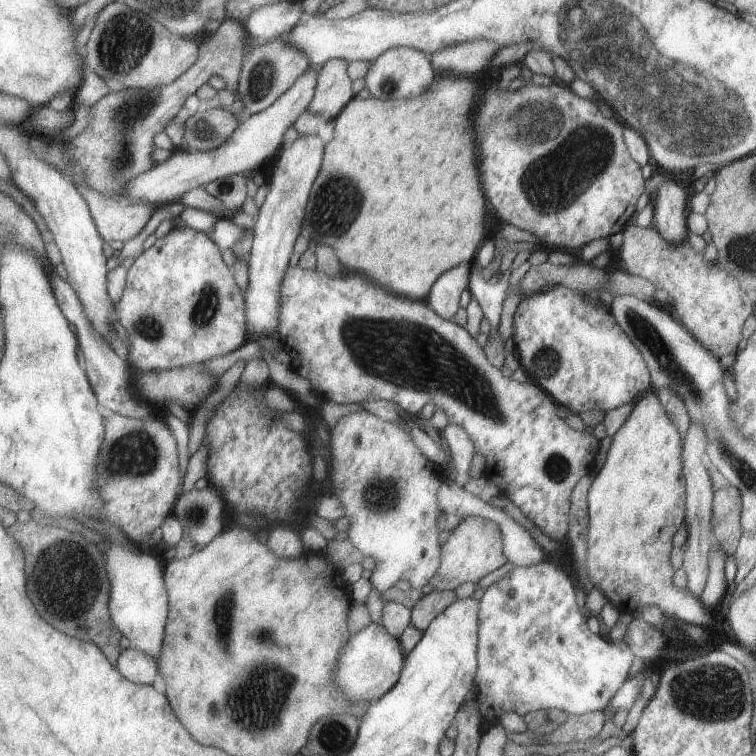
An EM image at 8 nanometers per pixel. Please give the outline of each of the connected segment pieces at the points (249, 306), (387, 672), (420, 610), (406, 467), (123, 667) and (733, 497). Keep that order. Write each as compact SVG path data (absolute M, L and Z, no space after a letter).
M300 135L290 146L282 146L276 154L278 160L272 168L270 190L259 207L258 219L253 227L252 250L248 258L250 286L245 296L245 312L249 340L262 341L266 334L275 332L278 328L282 278L288 270L295 242L303 233L305 208L322 166L325 146L318 135Z
M370 622L360 632L354 632L348 638L346 646L340 650L338 666L334 670L334 682L338 688L342 688L348 702L372 703L382 698L398 682L405 655L398 638L391 635L384 625Z
M432 591L424 595L410 610L410 625L424 632L428 625L457 600L454 591Z
M375 408L342 416L331 430L331 462L328 475L336 495L350 520L349 539L364 557L374 558L377 567L369 578L379 592L386 592L399 580L408 580L413 588L424 588L435 576L440 564L441 529L438 526L438 488L445 480L443 468L434 465L414 444L410 433L398 424L387 422Z
M132 646L121 649L117 669L130 682L148 686L153 684L159 673L157 661Z
M733 484L720 488L713 496L712 533L727 555L735 554L742 536L742 500Z

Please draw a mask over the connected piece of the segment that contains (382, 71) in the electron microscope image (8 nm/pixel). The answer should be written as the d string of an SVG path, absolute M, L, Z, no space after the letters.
M394 47L383 52L376 60L372 61L370 70L366 74L365 86L371 96L380 100L408 99L410 96L420 96L430 88L437 76L430 56L421 50L410 47Z

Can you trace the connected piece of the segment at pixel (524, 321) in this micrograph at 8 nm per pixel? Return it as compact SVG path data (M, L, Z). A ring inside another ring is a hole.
M554 286L547 292L537 292L521 298L513 315L513 339L515 352L521 366L532 382L537 383L568 412L602 410L608 412L623 404L634 404L648 390L652 389L651 374L641 352L620 328L612 311L604 304L592 304L584 300L581 292L574 292L564 286Z

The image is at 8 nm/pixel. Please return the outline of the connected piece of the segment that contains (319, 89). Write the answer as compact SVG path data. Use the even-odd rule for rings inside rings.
M332 58L322 64L314 96L307 110L314 114L327 115L334 119L355 95L352 93L353 80L350 78L348 61Z

